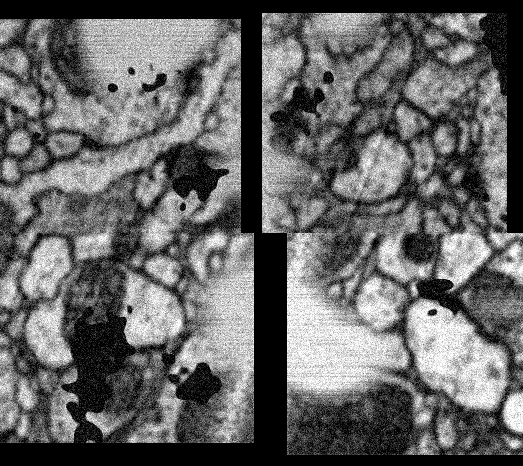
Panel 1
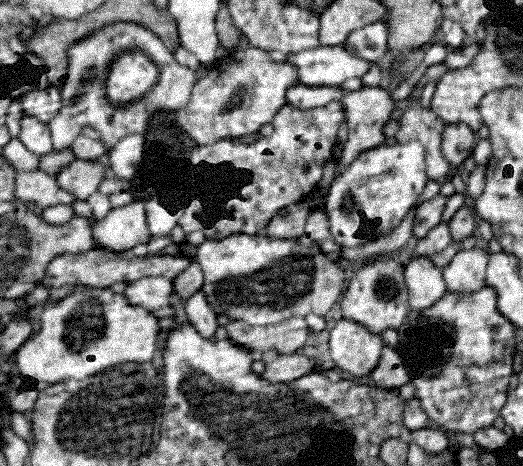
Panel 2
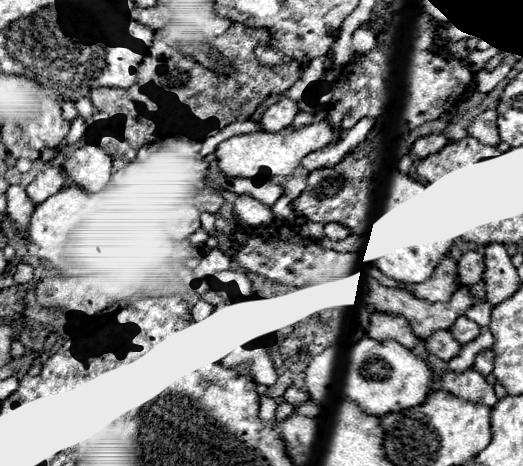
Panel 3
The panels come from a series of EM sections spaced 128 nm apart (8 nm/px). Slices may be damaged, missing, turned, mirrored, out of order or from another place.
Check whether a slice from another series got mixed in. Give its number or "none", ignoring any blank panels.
none

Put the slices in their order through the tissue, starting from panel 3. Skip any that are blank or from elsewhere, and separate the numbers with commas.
3, 1, 2

